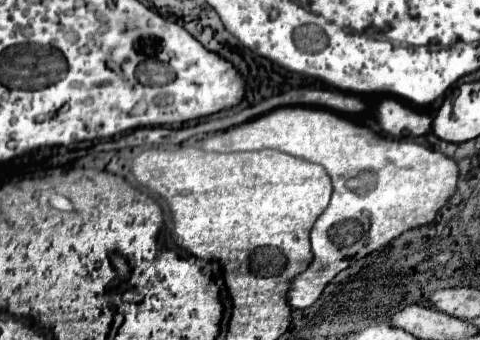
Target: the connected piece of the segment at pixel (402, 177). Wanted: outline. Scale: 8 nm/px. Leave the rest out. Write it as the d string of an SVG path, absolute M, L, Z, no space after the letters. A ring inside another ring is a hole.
M278 107L242 125L210 135L202 141L206 151L258 151L278 149L310 163L318 163L332 179L332 203L316 219L310 241L312 261L308 269L290 281L286 293L292 309L310 307L334 275L346 269L352 257L360 259L400 233L430 223L438 209L452 197L458 181L458 167L438 151L416 143L376 137L368 127L358 127L332 111L310 107ZM366 173L366 177L364 177ZM366 179L366 185L362 181Z

